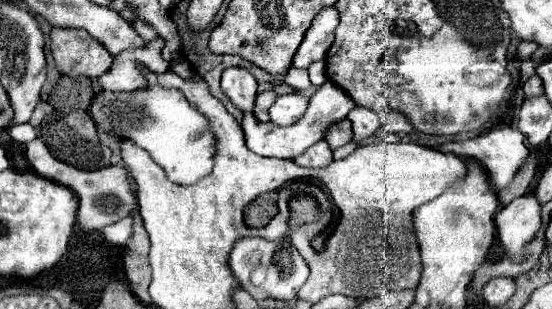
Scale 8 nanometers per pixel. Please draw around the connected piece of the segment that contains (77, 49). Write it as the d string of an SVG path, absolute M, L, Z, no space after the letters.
M54 28L52 54L58 70L72 78L102 76L114 60L114 56L82 28Z

